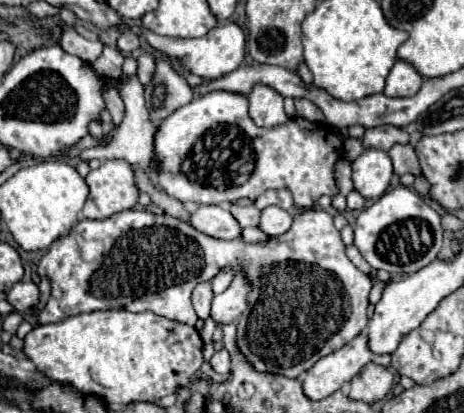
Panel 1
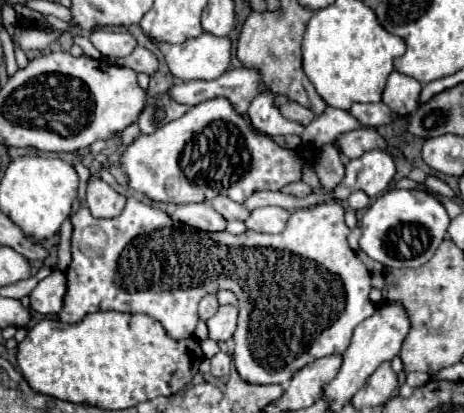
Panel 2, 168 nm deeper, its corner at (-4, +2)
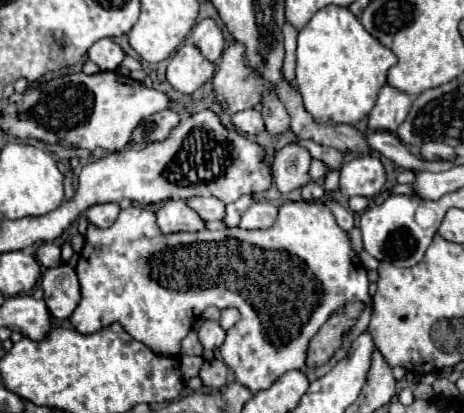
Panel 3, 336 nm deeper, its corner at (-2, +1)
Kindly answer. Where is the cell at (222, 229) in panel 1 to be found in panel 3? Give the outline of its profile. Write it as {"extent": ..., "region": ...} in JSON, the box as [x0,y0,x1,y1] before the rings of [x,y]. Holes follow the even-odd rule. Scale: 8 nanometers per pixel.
{"extent":[157,200,205,232],"region":[[[169,200],[157,210],[157,226],[163,232],[197,232],[205,228],[205,220],[185,200]]]}

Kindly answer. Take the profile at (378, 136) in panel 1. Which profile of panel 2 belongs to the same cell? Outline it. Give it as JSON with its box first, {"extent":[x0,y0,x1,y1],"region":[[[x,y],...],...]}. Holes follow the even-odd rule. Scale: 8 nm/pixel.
{"extent":[333,127,387,159],"region":[[[363,127],[363,129],[357,129],[357,131],[349,131],[349,133],[339,135],[333,141],[333,145],[343,155],[347,155],[349,159],[361,157],[365,151],[371,151],[371,149],[385,149],[387,147],[387,143],[377,135],[377,131],[373,131],[369,127]]]}

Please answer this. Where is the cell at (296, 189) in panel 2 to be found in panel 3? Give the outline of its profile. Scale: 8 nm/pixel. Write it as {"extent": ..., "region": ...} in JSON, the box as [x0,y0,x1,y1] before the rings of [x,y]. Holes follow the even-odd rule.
{"extent":[301,182,325,200],"region":[[[309,182],[307,186],[301,188],[301,198],[303,198],[303,200],[319,200],[323,194],[325,194],[325,190],[323,190],[323,186],[317,184],[317,182]]]}

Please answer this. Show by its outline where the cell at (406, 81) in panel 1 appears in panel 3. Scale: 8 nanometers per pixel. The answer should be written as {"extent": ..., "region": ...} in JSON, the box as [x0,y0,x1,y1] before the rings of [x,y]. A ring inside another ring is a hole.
{"extent":[369,84,413,132],"region":[[[385,84],[377,96],[377,104],[369,114],[369,128],[395,132],[399,124],[407,118],[411,106],[413,106],[411,96]]]}

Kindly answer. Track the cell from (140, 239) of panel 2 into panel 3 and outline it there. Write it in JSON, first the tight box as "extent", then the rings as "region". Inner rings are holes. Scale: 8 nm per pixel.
{"extent":[69,200,371,392],"region":[[[303,200],[283,204],[279,208],[275,226],[267,230],[227,228],[215,232],[199,230],[175,234],[163,234],[159,230],[153,210],[131,204],[129,208],[121,210],[119,218],[109,228],[87,224],[83,254],[75,270],[81,284],[81,300],[69,318],[71,326],[81,334],[93,334],[103,326],[119,322],[135,340],[151,346],[151,350],[157,354],[177,356],[181,350],[181,340],[207,306],[237,308],[241,312],[241,326],[233,326],[226,331],[225,342],[219,350],[223,362],[227,362],[227,366],[235,372],[237,382],[247,386],[251,392],[267,390],[277,378],[293,368],[303,370],[311,382],[321,378],[347,354],[349,344],[367,330],[371,318],[367,270],[353,252],[347,232],[339,228],[329,206]],[[351,302],[367,304],[359,316],[359,322],[355,322],[351,334],[343,336],[343,344],[327,364],[309,368],[307,350],[311,338],[331,318],[331,314],[339,312]]]}

